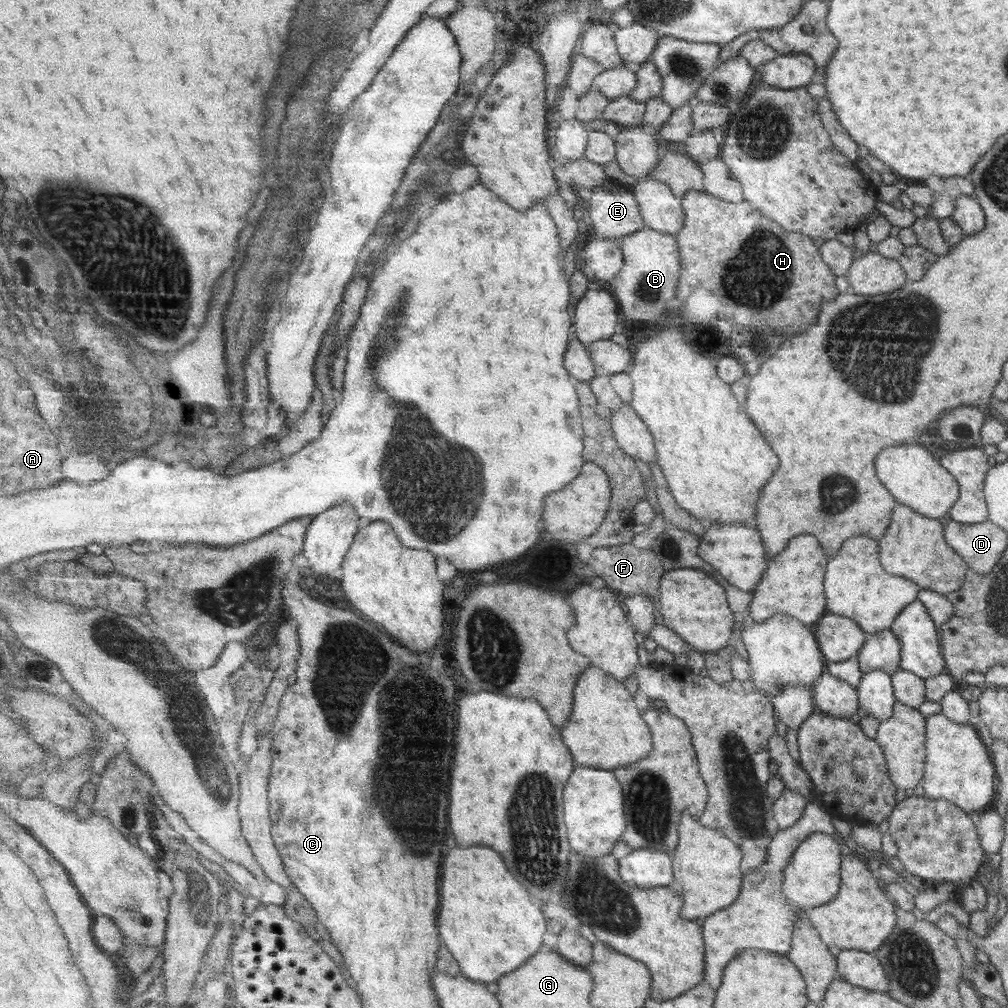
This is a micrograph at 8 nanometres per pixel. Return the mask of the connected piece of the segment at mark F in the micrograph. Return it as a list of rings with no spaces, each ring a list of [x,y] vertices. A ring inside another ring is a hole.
[[[633,542],[615,547],[602,547],[592,552],[592,557],[586,559],[586,564],[592,571],[604,579],[609,588],[621,595],[634,596],[648,594],[661,601],[661,579],[666,577],[666,568],[661,564],[660,557],[653,550],[638,548]]]

